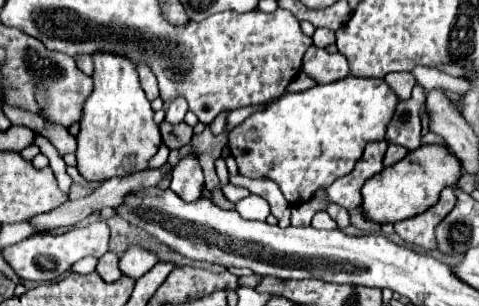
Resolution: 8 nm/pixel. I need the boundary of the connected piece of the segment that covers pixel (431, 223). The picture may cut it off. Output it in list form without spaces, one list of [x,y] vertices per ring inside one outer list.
[[[444,188],[444,192],[440,194],[440,200],[434,208],[430,208],[430,212],[424,212],[416,218],[408,218],[408,220],[400,220],[394,224],[394,230],[398,232],[398,236],[414,246],[420,246],[424,250],[436,250],[436,224],[440,224],[440,220],[444,220],[444,216],[448,212],[452,212],[456,204],[456,196],[454,196],[454,188]]]

